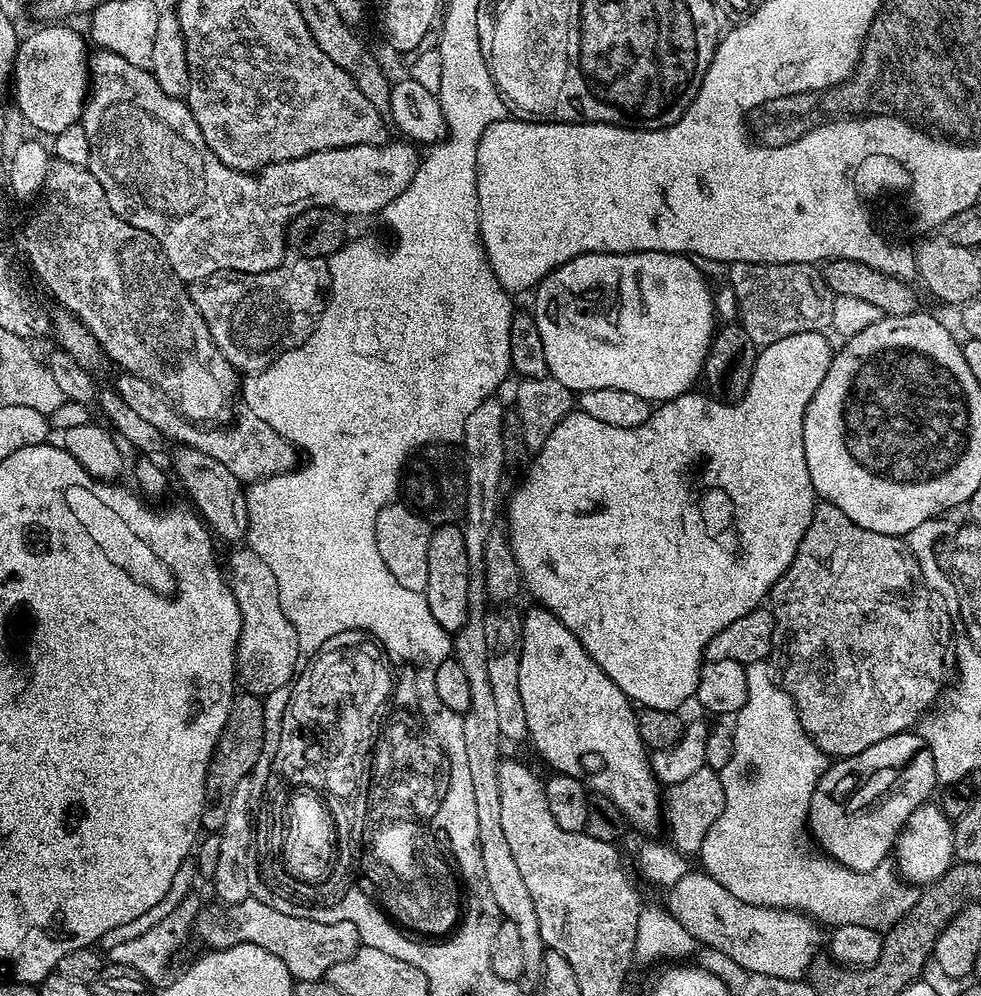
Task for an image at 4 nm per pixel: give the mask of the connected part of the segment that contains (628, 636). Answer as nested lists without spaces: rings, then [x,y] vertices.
[[[824,332],[790,334],[788,338],[781,338],[778,342],[774,342],[773,345],[761,347],[756,358],[756,364],[752,367],[752,377],[750,378],[748,389],[735,402],[725,402],[708,394],[699,396],[699,391],[696,390],[685,392],[684,395],[678,398],[663,401],[649,416],[648,420],[642,422],[642,426],[634,426],[633,428],[607,428],[605,424],[598,422],[598,418],[590,418],[590,414],[573,410],[552,431],[550,438],[546,438],[543,446],[533,455],[536,457],[533,458],[532,465],[529,466],[528,473],[524,476],[524,481],[513,490],[512,497],[508,500],[508,528],[506,527],[506,535],[512,547],[514,558],[520,567],[523,587],[526,589],[526,592],[529,592],[536,599],[533,601],[539,607],[550,610],[562,622],[562,626],[566,626],[566,630],[570,630],[574,634],[574,638],[578,638],[578,642],[582,642],[582,646],[588,651],[590,658],[594,658],[594,662],[598,662],[600,669],[628,695],[633,705],[640,708],[653,708],[654,710],[670,710],[671,712],[683,709],[683,704],[688,699],[691,701],[695,697],[700,667],[705,662],[704,651],[710,642],[710,638],[714,638],[714,634],[718,634],[718,630],[726,630],[726,626],[730,626],[730,622],[738,622],[738,618],[742,618],[742,614],[750,614],[756,608],[761,607],[769,599],[772,588],[778,582],[778,578],[782,578],[782,574],[788,569],[790,562],[794,562],[794,554],[810,526],[812,510],[818,503],[818,497],[812,491],[810,474],[806,470],[806,450],[804,449],[802,430],[804,429],[806,406],[810,402],[810,398],[814,398],[818,386],[822,386],[822,378],[826,378],[826,370],[830,370],[830,362],[834,355],[834,348],[828,345],[826,337],[828,336]]]

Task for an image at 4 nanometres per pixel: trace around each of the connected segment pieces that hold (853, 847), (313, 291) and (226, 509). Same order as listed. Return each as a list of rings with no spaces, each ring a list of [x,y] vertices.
[[[912,730],[899,732],[890,738],[882,738],[882,742],[874,742],[874,746],[862,750],[862,754],[845,756],[829,763],[810,798],[807,831],[815,843],[816,840],[820,843],[818,848],[823,855],[855,872],[869,872],[889,859],[909,814],[925,804],[931,797],[928,795],[937,791],[936,787],[934,754],[924,737]]]
[[[299,254],[293,257],[293,260],[292,257],[285,259],[284,263],[269,272],[226,272],[207,276],[205,280],[194,280],[187,285],[188,296],[194,306],[198,306],[210,330],[210,338],[241,373],[261,372],[282,354],[298,347],[311,334],[324,309],[326,297],[329,295],[327,259]]]
[[[177,447],[172,456],[172,464],[176,467],[176,476],[182,487],[188,491],[193,500],[195,511],[201,520],[208,526],[211,533],[224,540],[243,541],[248,535],[248,511],[246,510],[246,488],[238,478],[201,450],[187,447]]]

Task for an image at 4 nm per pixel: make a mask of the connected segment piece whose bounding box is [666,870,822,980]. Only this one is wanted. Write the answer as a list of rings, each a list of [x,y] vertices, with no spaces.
[[[689,870],[667,889],[666,910],[688,930],[697,945],[713,948],[734,958],[748,974],[804,980],[817,959],[821,925],[794,908],[767,908],[734,898],[722,882],[714,882],[703,870]]]

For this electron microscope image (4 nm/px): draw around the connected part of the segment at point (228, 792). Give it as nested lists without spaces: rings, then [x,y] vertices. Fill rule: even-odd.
[[[240,694],[232,701],[232,709],[226,718],[226,726],[222,730],[216,753],[208,767],[206,778],[206,796],[209,801],[217,804],[217,808],[209,807],[200,819],[201,829],[208,834],[219,833],[220,827],[226,822],[223,806],[234,794],[238,782],[248,780],[260,757],[264,755],[264,700],[251,694]]]

